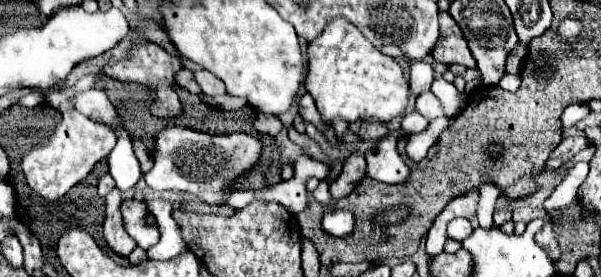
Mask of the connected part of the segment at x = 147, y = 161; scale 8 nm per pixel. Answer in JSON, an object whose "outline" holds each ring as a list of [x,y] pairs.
{"outline":[[[135,139],[135,141],[133,141],[133,147],[135,147],[135,155],[137,155],[139,163],[141,163],[143,173],[147,173],[147,171],[153,167],[153,157],[151,157],[149,149],[147,149],[147,147],[145,147],[145,143],[143,143],[143,141],[139,141],[139,139]]]}

